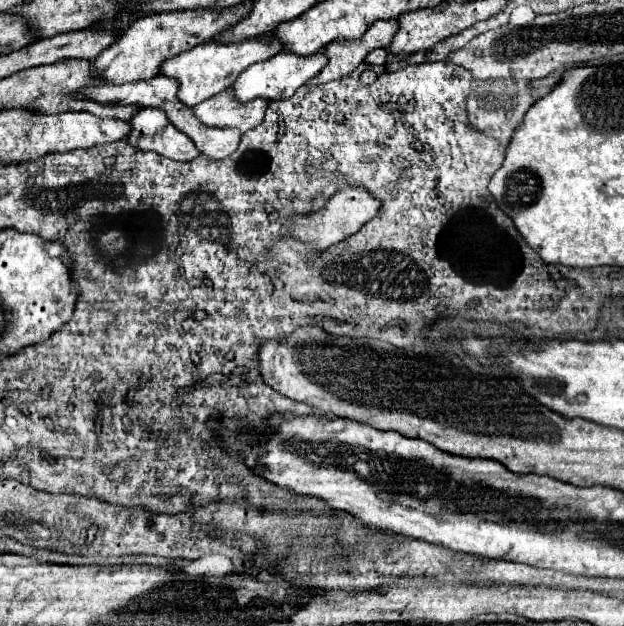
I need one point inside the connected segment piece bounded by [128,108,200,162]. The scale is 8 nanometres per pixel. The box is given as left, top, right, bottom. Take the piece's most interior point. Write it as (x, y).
(150, 130)

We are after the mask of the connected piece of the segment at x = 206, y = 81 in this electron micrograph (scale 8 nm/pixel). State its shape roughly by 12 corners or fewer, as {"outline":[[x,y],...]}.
{"outline":[[260,38],[196,48],[168,58],[162,74],[196,106],[226,90],[252,64],[280,52]]}

